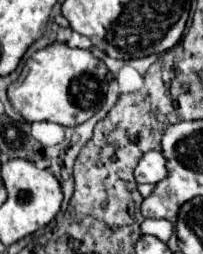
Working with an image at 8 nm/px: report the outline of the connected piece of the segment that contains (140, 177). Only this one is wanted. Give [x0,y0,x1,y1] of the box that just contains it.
[134,151,166,183]

